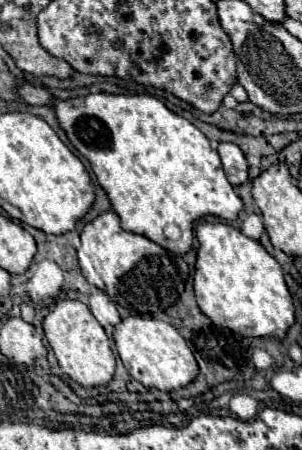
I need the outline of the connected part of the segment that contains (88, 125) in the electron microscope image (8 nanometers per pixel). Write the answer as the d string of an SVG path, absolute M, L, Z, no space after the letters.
M25 83L19 95L29 105L53 107L59 127L65 131L73 147L91 163L91 169L105 189L115 213L121 217L125 231L143 235L173 255L183 255L193 245L193 223L205 215L233 221L243 209L243 201L225 177L217 151L209 139L187 119L171 113L159 99L151 95L113 95L89 93L85 97L57 99L45 87Z

